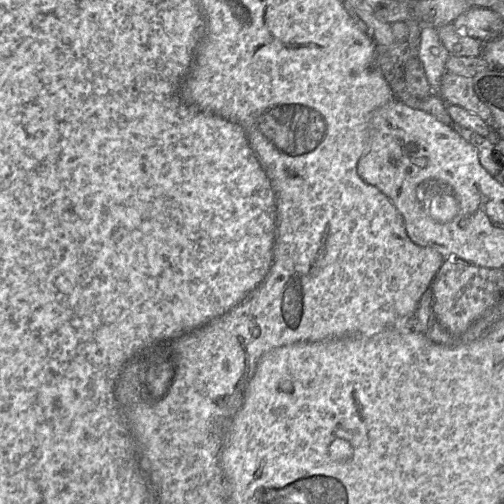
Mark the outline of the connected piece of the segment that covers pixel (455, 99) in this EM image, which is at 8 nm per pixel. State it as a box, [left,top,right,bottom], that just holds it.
[439,72,492,125]

